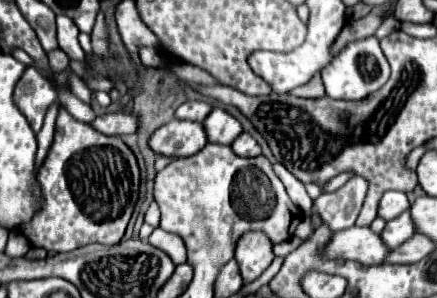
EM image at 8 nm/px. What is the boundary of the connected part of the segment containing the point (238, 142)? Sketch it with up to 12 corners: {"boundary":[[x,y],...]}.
{"boundary":[[248,132],[232,142],[232,150],[244,158],[262,154]]}

